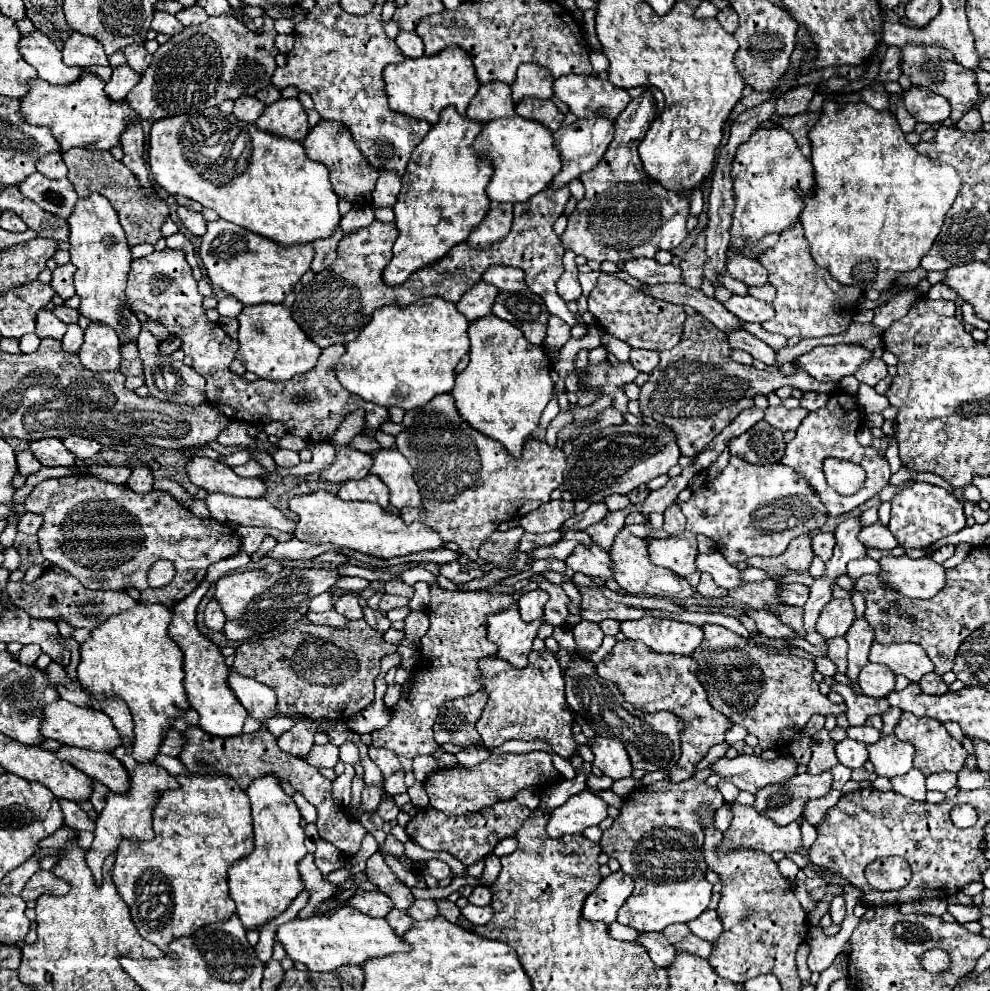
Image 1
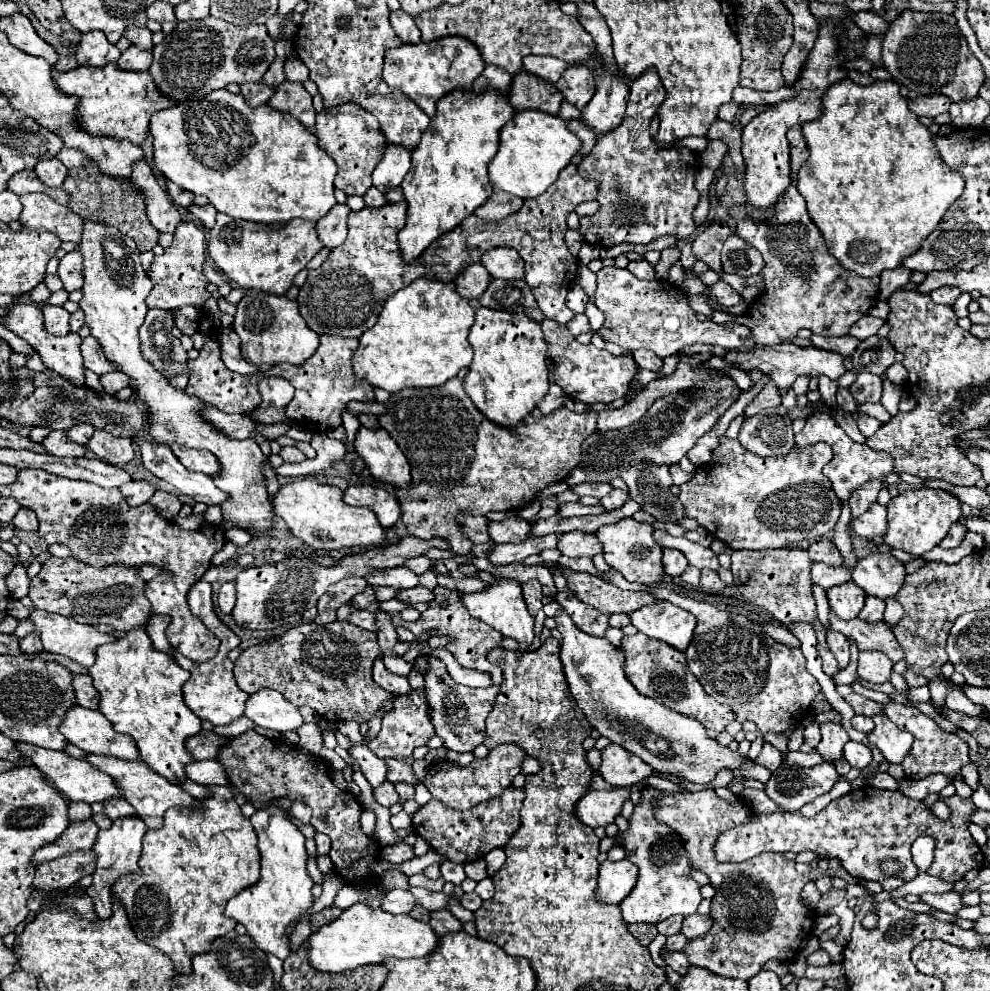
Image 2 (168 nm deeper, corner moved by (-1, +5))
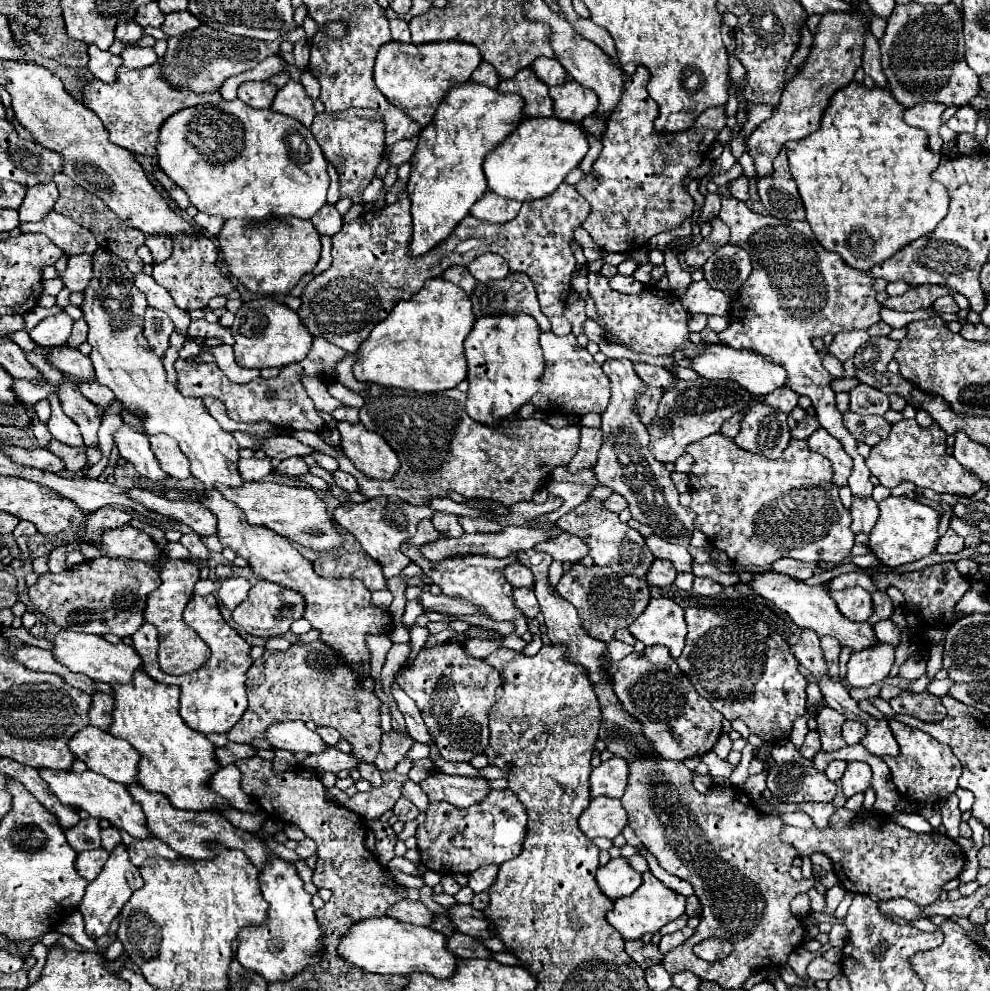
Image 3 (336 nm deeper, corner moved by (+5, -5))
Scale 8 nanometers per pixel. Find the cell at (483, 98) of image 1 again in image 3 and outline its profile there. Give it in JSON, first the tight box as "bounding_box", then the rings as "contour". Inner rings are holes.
{"bounding_box":[472,61,500,89],"contour":[[[482,61],[478,65],[478,69],[472,73],[472,81],[474,83],[482,83],[482,85],[486,85],[490,89],[496,89],[498,83],[500,83],[500,75],[496,73],[496,69],[492,69],[492,65]]]}

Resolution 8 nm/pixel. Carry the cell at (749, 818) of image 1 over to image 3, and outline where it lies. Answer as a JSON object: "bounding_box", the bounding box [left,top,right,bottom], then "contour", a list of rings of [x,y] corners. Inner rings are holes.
{"bounding_box":[780,811,966,905],"contour":[[[876,811],[858,813],[840,831],[832,827],[798,829],[786,825],[780,833],[780,839],[792,845],[800,857],[824,853],[830,857],[834,873],[838,875],[844,889],[852,893],[876,895],[880,901],[906,897],[918,905],[932,905],[938,899],[942,885],[950,879],[956,879],[964,871],[966,863],[962,847],[948,835],[936,831],[914,833]]]}

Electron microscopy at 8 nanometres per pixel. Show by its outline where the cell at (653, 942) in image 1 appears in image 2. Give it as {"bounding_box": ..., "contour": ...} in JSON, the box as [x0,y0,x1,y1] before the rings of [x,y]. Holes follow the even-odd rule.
{"bounding_box":[664,951,690,975],"contour":[[[678,951],[678,953],[668,953],[664,961],[666,961],[666,965],[672,967],[678,975],[686,975],[686,969],[690,967],[688,957],[686,957],[682,951]]]}

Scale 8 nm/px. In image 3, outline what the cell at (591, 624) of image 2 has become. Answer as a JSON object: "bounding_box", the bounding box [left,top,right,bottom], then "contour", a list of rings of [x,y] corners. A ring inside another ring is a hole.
{"bounding_box":[556,563,652,643],"contour":[[[580,563],[572,565],[572,569],[562,575],[560,583],[556,585],[556,591],[562,599],[566,599],[576,607],[584,631],[590,637],[604,643],[612,641],[616,629],[628,627],[646,609],[652,597],[648,583],[640,581],[638,577],[618,575],[618,573],[612,573],[612,569],[604,569],[598,565],[584,567]]]}

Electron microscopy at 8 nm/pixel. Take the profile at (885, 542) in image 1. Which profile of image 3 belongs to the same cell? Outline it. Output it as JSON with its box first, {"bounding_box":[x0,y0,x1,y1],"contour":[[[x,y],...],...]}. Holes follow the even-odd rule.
{"bounding_box":[852,497,880,535],"contour":[[[854,497],[854,503],[852,503],[852,533],[866,533],[870,535],[872,533],[872,525],[876,525],[876,519],[880,515],[880,509],[878,509],[878,503],[870,497],[868,501],[860,501]]]}

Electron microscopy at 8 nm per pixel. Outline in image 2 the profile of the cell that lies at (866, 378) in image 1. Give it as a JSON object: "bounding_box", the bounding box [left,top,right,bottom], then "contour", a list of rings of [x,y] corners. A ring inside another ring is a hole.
{"bounding_box":[852,335,894,375],"contour":[[[874,335],[860,341],[852,355],[852,363],[858,373],[868,371],[874,375],[884,375],[886,369],[894,363],[894,355],[894,345],[888,339]]]}

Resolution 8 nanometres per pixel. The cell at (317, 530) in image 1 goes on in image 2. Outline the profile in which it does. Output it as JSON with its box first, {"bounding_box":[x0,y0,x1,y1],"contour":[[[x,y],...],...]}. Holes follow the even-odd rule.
{"bounding_box":[272,477,386,551],"contour":[[[314,477],[280,479],[280,487],[272,497],[272,505],[274,513],[286,521],[288,529],[316,551],[350,549],[358,545],[368,547],[380,543],[386,535],[386,531],[378,525],[378,519],[370,509],[346,505],[338,487],[324,485]]]}

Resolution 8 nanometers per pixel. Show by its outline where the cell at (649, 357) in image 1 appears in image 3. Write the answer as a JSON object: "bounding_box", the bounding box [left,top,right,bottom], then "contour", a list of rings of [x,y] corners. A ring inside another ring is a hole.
{"bounding_box":[634,363,674,389],"contour":[[[634,363],[634,371],[636,375],[646,383],[646,385],[652,385],[652,387],[660,387],[660,389],[668,389],[674,381],[674,377],[664,369],[664,367],[658,367],[658,365],[648,365],[648,363]]]}

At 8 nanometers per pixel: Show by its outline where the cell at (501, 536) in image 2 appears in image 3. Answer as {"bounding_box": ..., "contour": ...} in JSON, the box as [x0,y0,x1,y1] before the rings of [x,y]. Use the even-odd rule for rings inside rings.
{"bounding_box":[458,517,504,533],"contour":[[[458,517],[464,533],[500,533],[504,531],[502,525],[486,519],[468,519],[468,517]]]}

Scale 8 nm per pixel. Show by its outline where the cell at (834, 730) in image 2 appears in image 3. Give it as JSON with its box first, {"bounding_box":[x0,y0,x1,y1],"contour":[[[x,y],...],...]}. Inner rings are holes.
{"bounding_box":[816,707,846,751],"contour":[[[824,707],[824,709],[820,709],[816,721],[818,721],[816,731],[822,741],[822,751],[836,751],[846,745],[846,741],[840,735],[840,725],[844,723],[844,715],[836,713],[830,707]]]}

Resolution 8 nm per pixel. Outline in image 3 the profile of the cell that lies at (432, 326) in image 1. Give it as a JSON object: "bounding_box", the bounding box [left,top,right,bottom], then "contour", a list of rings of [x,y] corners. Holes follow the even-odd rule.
{"bounding_box":[354,277,474,393],"contour":[[[442,277],[426,280],[424,287],[408,301],[398,301],[384,321],[356,351],[354,377],[382,387],[400,387],[420,393],[438,393],[456,387],[466,379],[464,339],[474,325],[472,303],[466,293]]]}

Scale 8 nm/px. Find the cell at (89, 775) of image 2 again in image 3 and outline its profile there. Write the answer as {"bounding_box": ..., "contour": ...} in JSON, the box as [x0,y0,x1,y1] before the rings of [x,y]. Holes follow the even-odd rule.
{"bounding_box":[38,769,150,839],"contour":[[[38,769],[38,771],[40,771],[40,777],[50,785],[50,789],[66,807],[72,807],[76,811],[84,809],[90,813],[90,817],[96,817],[96,819],[108,819],[112,825],[128,831],[136,839],[150,837],[146,831],[146,817],[140,805],[132,799],[132,795],[126,791],[122,783],[110,781],[104,775],[98,775],[94,771],[84,771],[80,775],[72,771],[56,771],[56,769]]]}

